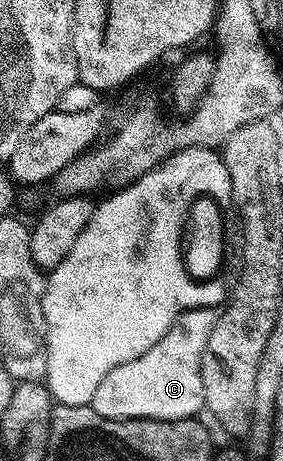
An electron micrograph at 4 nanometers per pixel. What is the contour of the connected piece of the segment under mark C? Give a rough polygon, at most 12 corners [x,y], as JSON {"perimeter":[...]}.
{"perimeter":[[185,310],[89,403],[113,420],[204,409],[201,360],[217,317]]}

